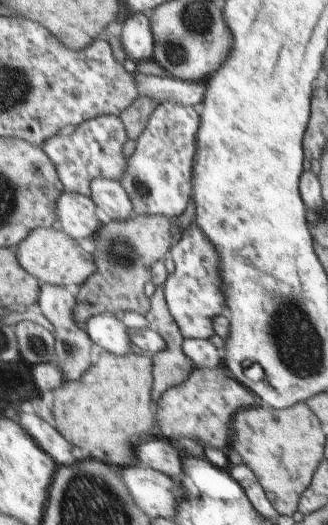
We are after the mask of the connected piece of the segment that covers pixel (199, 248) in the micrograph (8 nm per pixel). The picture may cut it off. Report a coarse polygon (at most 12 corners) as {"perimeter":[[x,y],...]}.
{"perimeter":[[194,223],[172,244],[163,298],[183,338],[210,337],[220,258]]}

